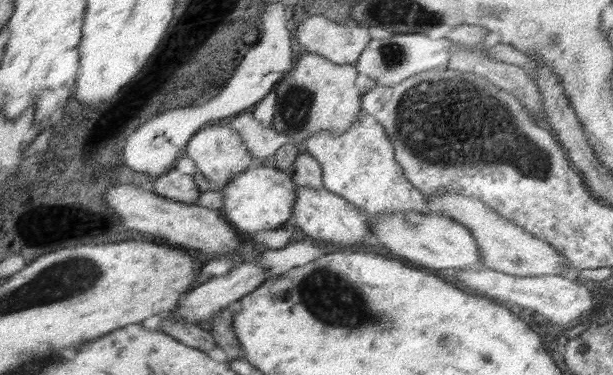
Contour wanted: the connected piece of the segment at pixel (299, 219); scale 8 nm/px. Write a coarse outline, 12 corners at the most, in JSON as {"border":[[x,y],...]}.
{"border":[[297,186],[290,221],[308,237],[374,243],[363,209],[324,187]]}

